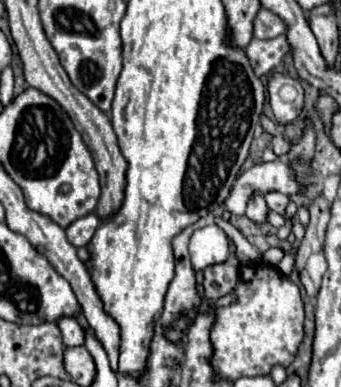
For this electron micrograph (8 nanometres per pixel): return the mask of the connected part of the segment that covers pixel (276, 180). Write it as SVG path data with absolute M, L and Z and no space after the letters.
M275 160L275 162L267 162L267 164L255 164L253 168L241 172L237 176L235 184L231 186L231 192L223 204L231 214L243 216L251 192L267 194L271 190L283 192L287 196L301 190L301 186L297 184L297 180L291 174L289 164Z

